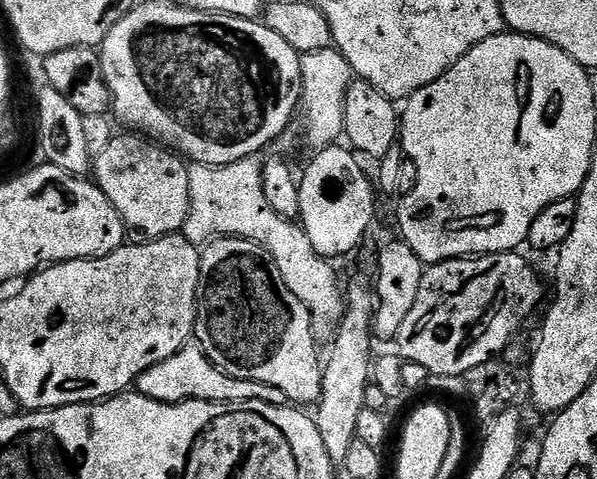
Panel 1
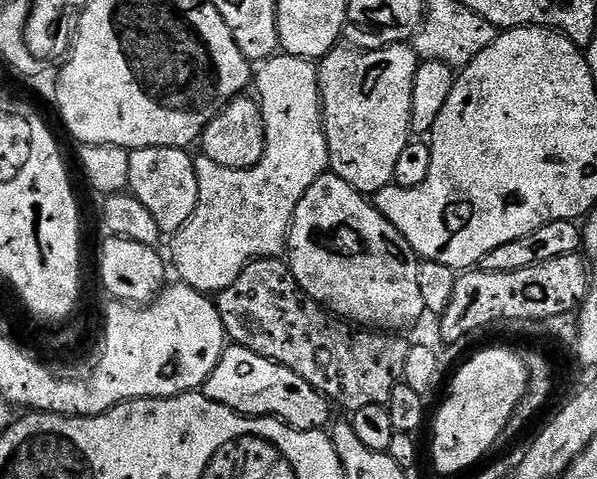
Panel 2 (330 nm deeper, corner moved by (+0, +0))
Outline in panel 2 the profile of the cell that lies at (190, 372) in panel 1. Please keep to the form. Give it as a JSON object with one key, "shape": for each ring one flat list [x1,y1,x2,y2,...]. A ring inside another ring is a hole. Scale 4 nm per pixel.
{"shape":[[232,342,225,347,218,366,214,366,202,391,206,398,241,412,243,416,271,416,273,420,280,420,303,432,324,430,330,424,330,401,327,396,310,386,310,382,298,378,294,370,267,360,243,344]]}

